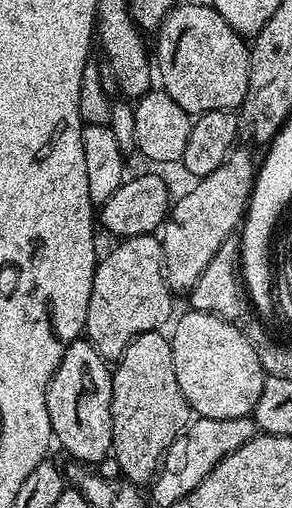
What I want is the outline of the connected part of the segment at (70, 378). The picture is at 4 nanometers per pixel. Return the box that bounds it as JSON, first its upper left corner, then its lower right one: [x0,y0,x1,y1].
[46,338,112,466]

